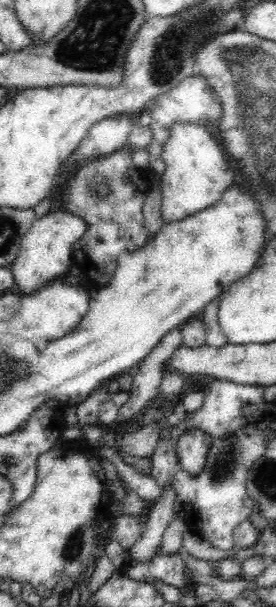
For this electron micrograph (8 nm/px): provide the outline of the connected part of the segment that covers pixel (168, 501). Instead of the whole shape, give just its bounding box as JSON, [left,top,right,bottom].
[128,487,175,564]

